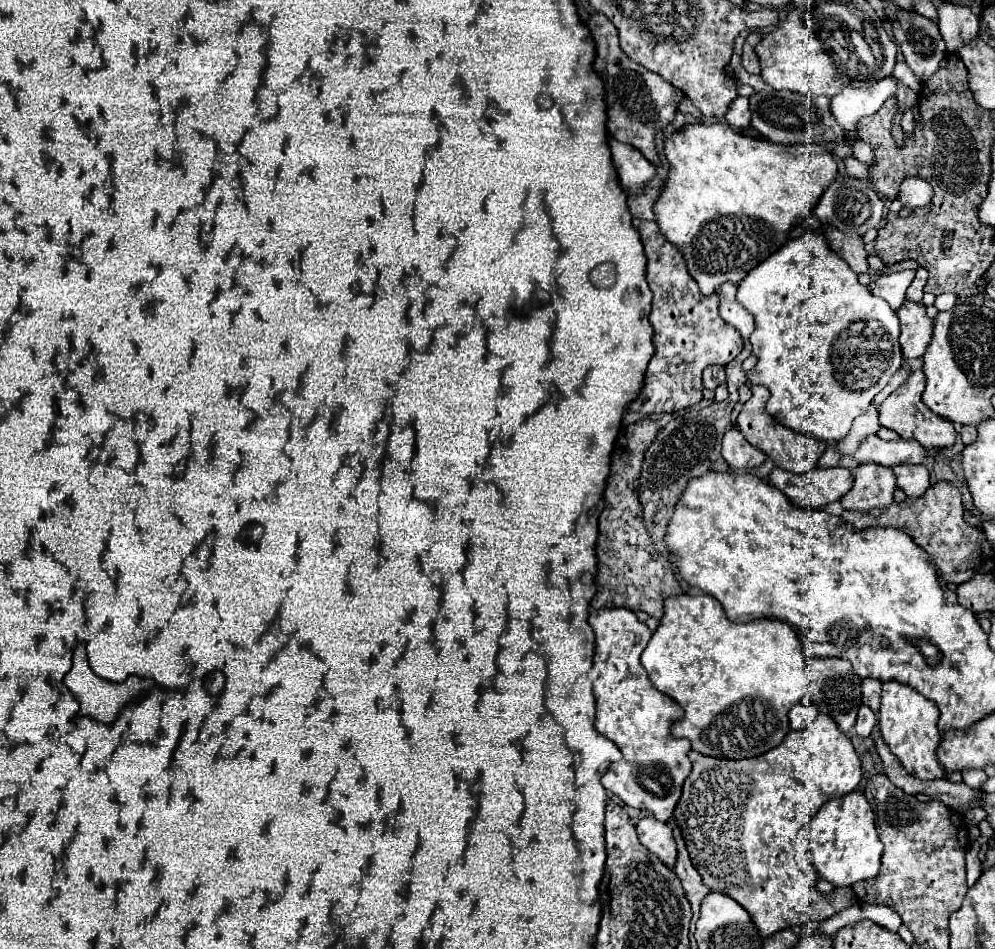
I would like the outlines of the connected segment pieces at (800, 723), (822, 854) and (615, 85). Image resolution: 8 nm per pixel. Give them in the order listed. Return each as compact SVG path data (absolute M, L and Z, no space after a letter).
M798 703L798 705L794 705L794 707L790 709L790 713L788 713L788 717L790 717L790 727L792 727L792 729L804 729L804 727L808 727L810 721L816 719L816 715L818 715L816 707Z
M858 791L828 801L810 823L810 863L820 879L836 887L850 887L856 881L876 877L880 857L882 843L876 833L872 807Z
M596 13L590 17L590 21L586 25L594 37L596 51L598 51L594 69L606 81L604 89L606 89L606 103L608 103L610 135L620 143L628 143L628 145L640 149L640 153L644 153L644 157L648 161L652 161L654 165L660 165L654 139L656 139L658 131L662 131L666 125L672 123L672 119L678 111L678 105L684 99L684 93L680 89L676 89L674 85L670 85L668 81L664 81L660 75L652 73L652 71L640 67L636 61L632 61L620 49L618 31L608 21L608 17L604 17L602 13Z

